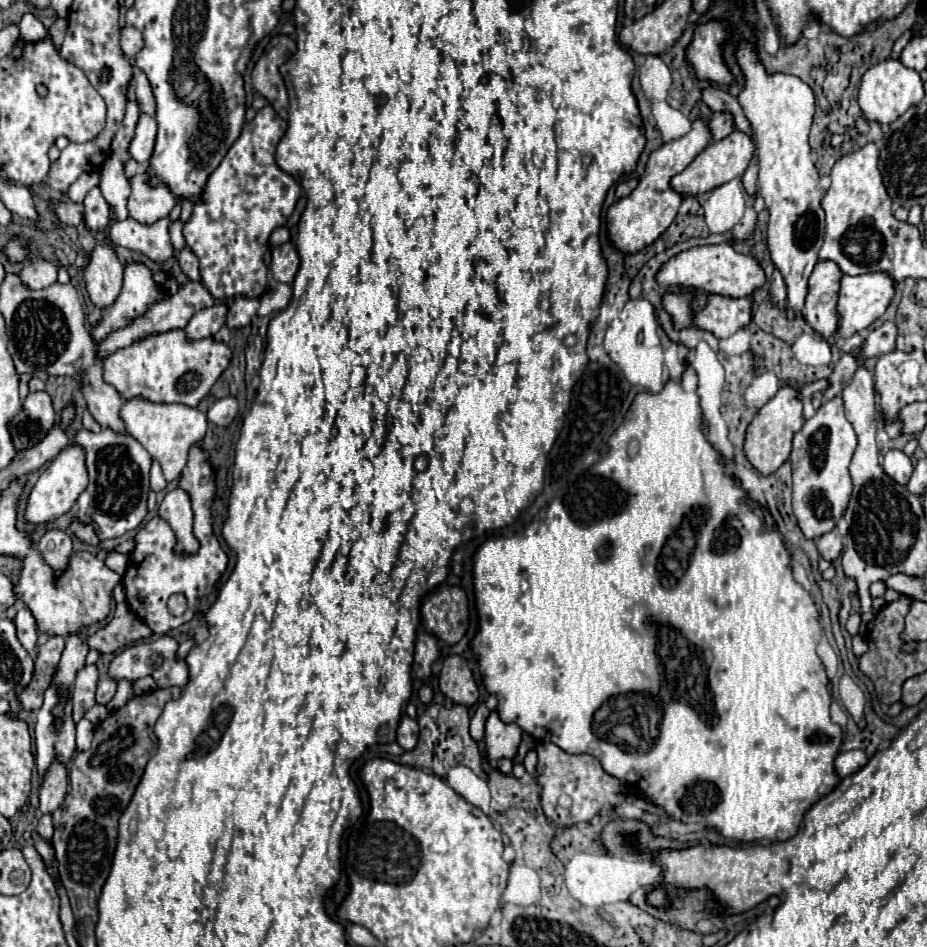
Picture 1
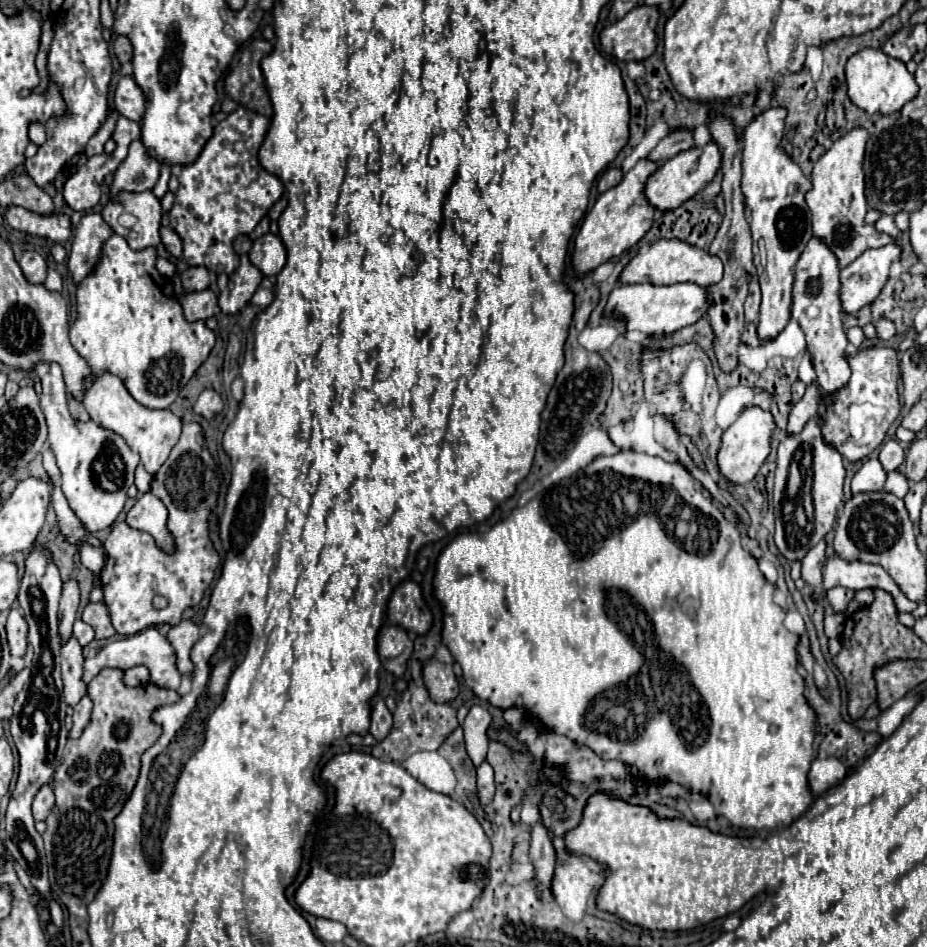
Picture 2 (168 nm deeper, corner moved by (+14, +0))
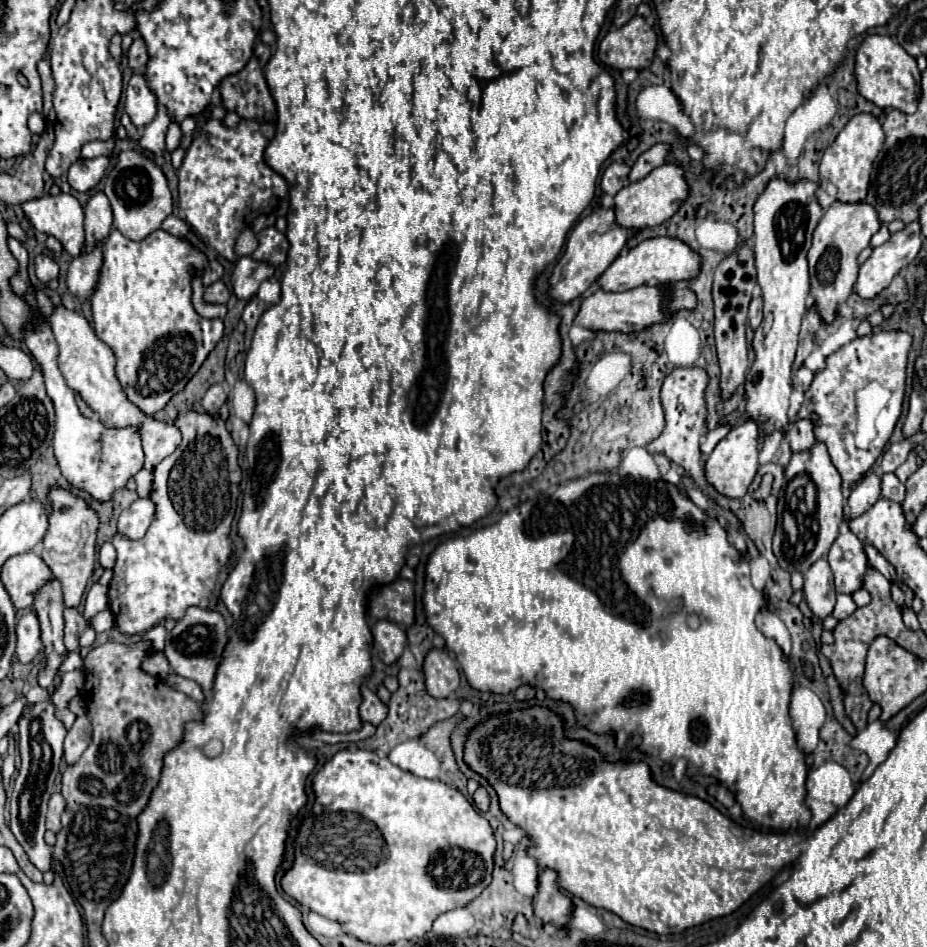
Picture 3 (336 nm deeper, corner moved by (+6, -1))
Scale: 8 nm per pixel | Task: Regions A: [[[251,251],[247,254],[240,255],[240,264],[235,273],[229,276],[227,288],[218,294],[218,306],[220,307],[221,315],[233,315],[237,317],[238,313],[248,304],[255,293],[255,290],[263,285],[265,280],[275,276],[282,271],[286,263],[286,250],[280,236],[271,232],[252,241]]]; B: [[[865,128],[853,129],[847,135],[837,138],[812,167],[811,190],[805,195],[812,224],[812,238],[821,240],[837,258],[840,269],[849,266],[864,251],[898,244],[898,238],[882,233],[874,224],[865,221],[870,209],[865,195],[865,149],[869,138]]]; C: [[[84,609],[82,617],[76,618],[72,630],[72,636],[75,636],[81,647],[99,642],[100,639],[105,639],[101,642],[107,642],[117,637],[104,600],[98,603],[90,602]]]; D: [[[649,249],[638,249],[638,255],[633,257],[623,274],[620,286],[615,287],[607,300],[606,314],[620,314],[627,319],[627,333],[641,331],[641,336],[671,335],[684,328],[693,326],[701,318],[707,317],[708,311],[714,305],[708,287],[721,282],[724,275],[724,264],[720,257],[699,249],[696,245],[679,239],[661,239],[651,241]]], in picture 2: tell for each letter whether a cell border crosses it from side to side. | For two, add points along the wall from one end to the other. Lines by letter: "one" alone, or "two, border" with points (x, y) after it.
A: two, border (248, 253), (247, 256), (250, 262), (265, 279)
B: one
C: two, border (80, 619), (91, 627), (95, 641)
D: two, border (620, 284), (650, 282), (663, 285), (688, 281), (696, 282), (707, 288)

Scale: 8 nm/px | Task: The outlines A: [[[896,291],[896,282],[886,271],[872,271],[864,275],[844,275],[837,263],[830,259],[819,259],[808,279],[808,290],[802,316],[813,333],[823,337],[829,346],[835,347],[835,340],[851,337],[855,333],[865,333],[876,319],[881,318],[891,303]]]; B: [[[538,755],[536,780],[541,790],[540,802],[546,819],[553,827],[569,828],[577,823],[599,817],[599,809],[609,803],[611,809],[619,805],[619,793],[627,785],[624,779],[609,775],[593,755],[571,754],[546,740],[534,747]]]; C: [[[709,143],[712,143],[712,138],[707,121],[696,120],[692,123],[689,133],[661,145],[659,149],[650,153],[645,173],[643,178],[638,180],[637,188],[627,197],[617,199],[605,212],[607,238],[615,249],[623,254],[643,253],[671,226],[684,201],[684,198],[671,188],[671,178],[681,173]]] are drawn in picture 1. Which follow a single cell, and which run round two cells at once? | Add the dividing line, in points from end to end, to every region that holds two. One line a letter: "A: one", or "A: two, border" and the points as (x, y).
A: two, border (843, 274), (839, 281), (836, 304), (839, 317), (836, 329), (837, 338)
B: one
C: one

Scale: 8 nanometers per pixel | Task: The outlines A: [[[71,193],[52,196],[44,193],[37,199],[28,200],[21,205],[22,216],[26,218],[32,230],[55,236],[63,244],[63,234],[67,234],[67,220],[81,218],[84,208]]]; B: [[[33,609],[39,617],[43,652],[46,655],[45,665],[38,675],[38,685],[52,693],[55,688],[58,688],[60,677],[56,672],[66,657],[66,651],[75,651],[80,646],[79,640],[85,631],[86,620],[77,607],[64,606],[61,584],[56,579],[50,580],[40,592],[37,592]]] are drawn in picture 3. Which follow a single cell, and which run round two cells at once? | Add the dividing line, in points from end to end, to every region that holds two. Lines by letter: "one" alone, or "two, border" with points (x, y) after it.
A: one
B: two, border (64, 606), (62, 610), (63, 642), (66, 650)

